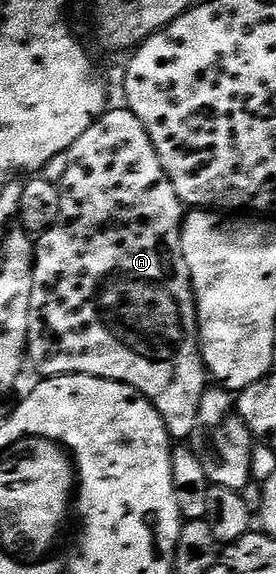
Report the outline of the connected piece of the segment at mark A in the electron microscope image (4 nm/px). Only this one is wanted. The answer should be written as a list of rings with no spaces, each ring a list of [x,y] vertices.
[[[125,107],[113,109],[94,121],[92,127],[88,127],[88,131],[84,131],[84,135],[80,135],[80,139],[76,139],[76,143],[72,143],[72,147],[66,152],[68,171],[64,171],[64,179],[58,185],[60,215],[48,231],[40,234],[34,247],[34,286],[32,303],[28,303],[26,356],[29,368],[34,368],[39,373],[37,376],[42,379],[79,373],[131,385],[141,397],[150,400],[152,407],[156,407],[171,438],[182,443],[190,438],[196,427],[200,399],[208,388],[206,364],[202,361],[202,346],[198,343],[198,306],[194,299],[194,287],[190,284],[186,257],[182,253],[184,206],[180,195],[176,195],[176,187],[172,187],[172,179],[166,177],[164,167],[160,163],[160,155],[156,155],[152,139],[148,139],[148,131],[144,131],[144,123],[140,123],[140,119],[136,119],[136,115]]]

